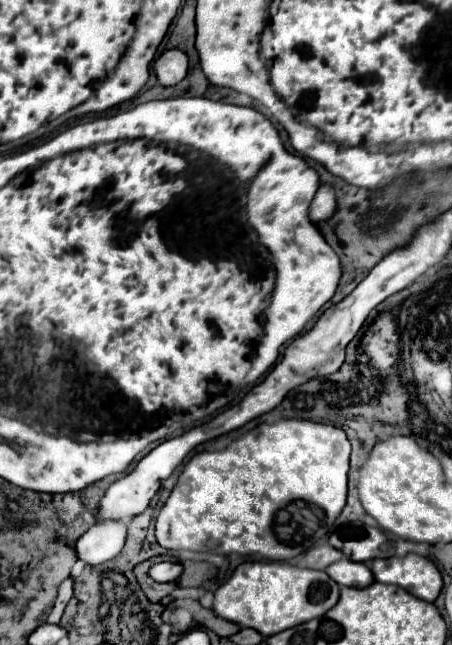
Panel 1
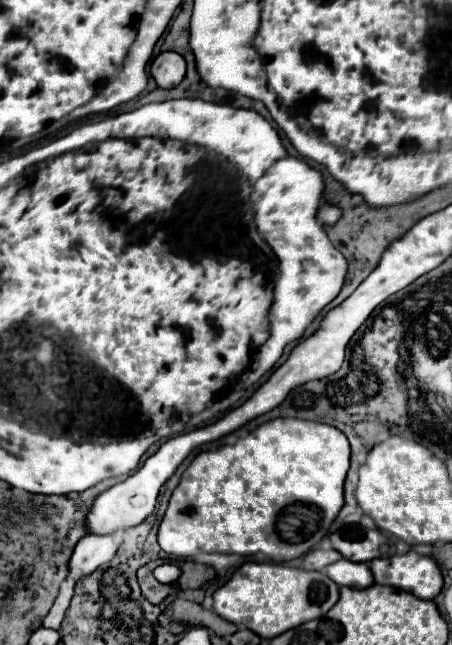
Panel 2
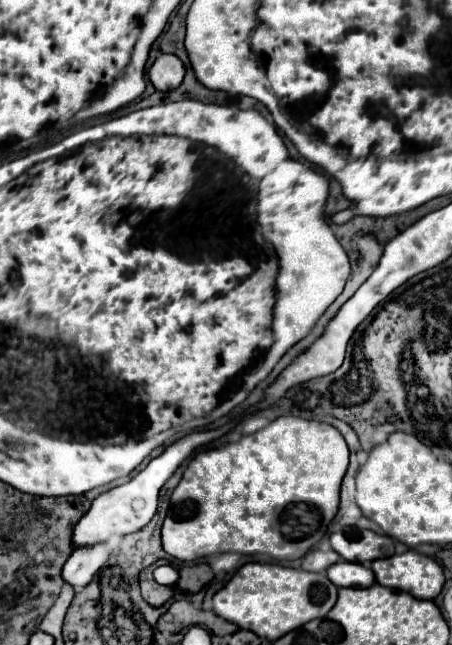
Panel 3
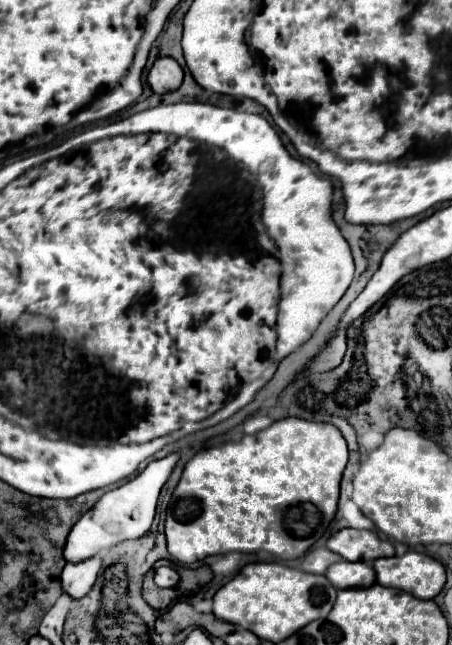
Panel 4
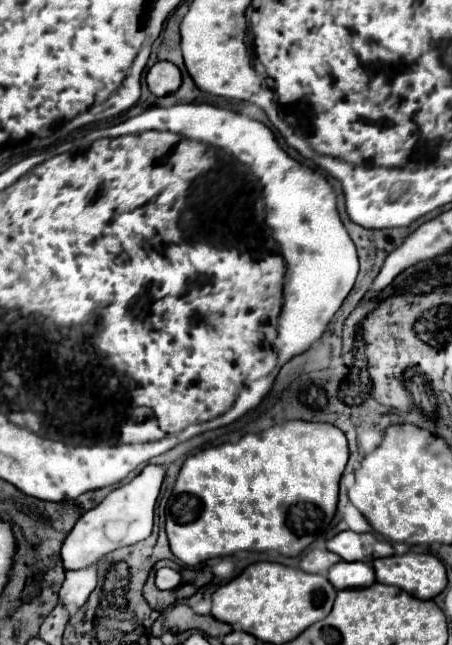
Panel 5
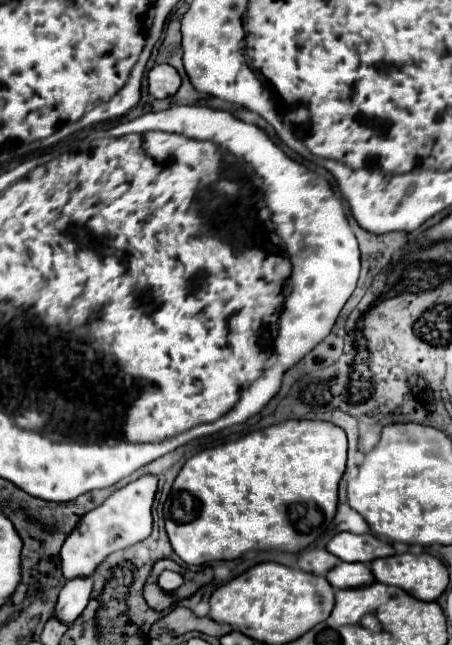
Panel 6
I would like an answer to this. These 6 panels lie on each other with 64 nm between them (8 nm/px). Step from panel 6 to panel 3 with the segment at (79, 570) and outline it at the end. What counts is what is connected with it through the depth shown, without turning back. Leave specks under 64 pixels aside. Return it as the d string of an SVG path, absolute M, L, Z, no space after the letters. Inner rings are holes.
M228 424L220 430L208 430L208 432L196 432L196 434L190 434L182 440L178 440L176 444L168 446L164 450L162 456L158 458L152 458L148 462L148 466L136 474L132 480L128 480L126 484L122 486L116 486L104 494L100 494L90 510L80 518L80 522L74 526L74 532L72 532L72 546L74 550L78 548L84 548L84 546L94 546L94 544L100 544L100 542L106 542L112 538L112 534L134 534L138 530L142 530L150 520L152 516L156 514L156 506L158 506L158 492L160 488L164 486L164 482L174 474L174 470L182 464L182 460L200 444L206 444L218 436L222 436L226 430L230 430L234 424Z

